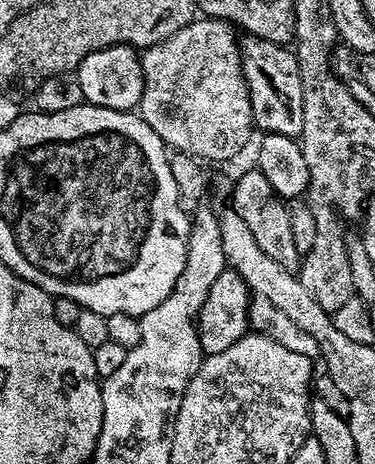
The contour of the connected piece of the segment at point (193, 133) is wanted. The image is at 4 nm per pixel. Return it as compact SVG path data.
M214 17L194 19L170 39L143 50L140 62L144 76L144 90L138 115L157 133L169 150L189 153L201 162L228 161L248 145L254 134L250 95L240 62L240 41L237 30L229 22Z

